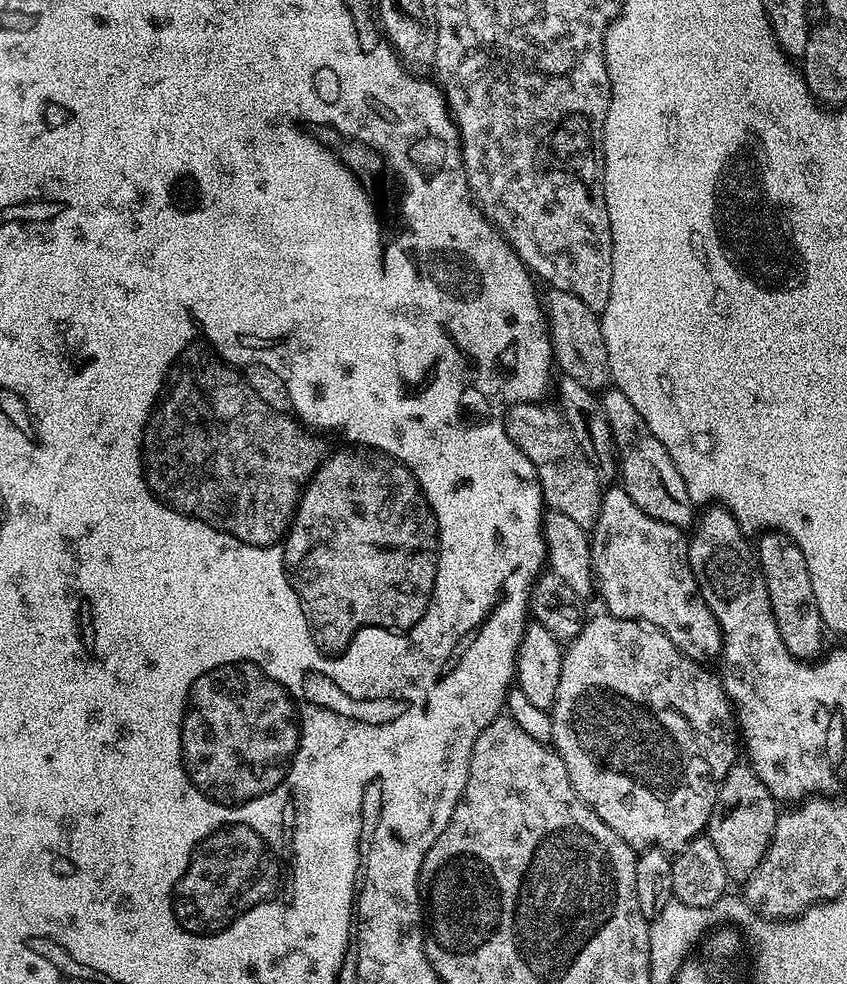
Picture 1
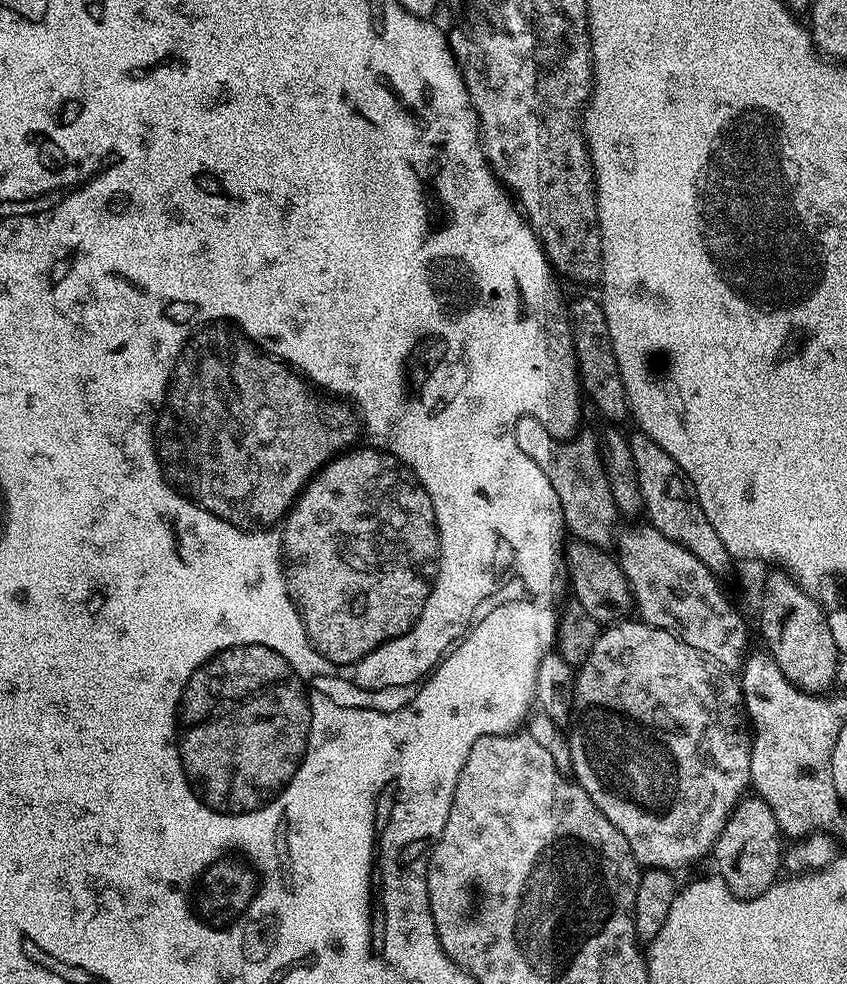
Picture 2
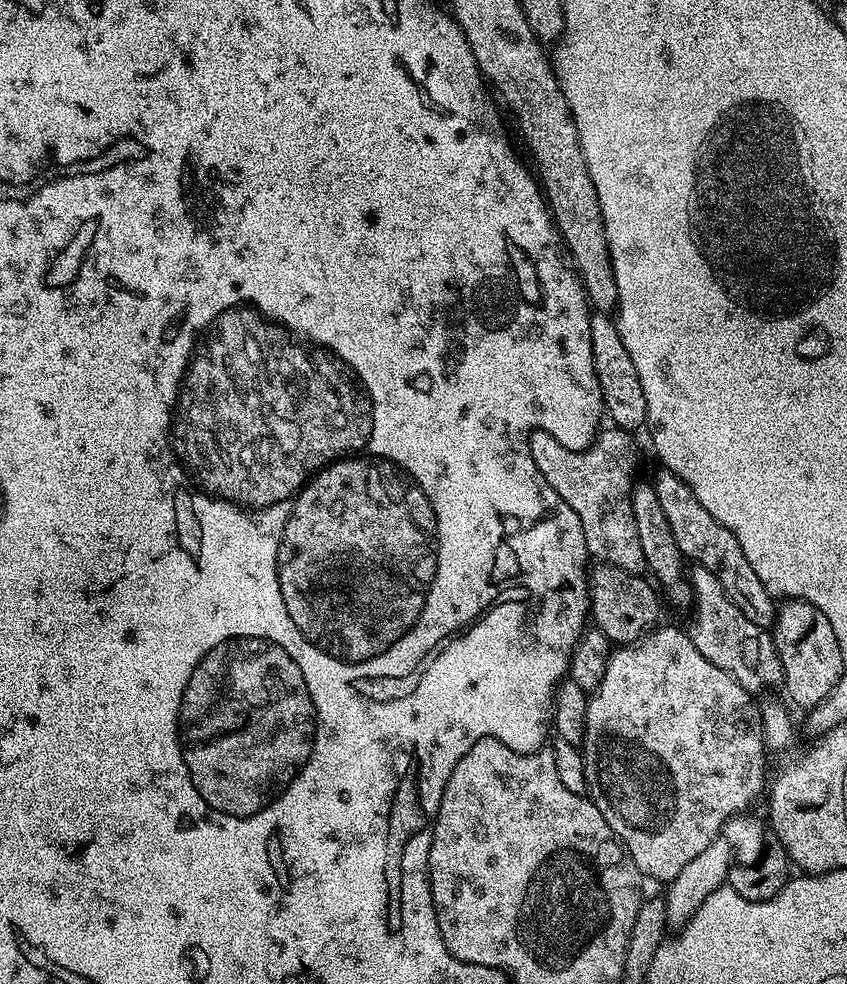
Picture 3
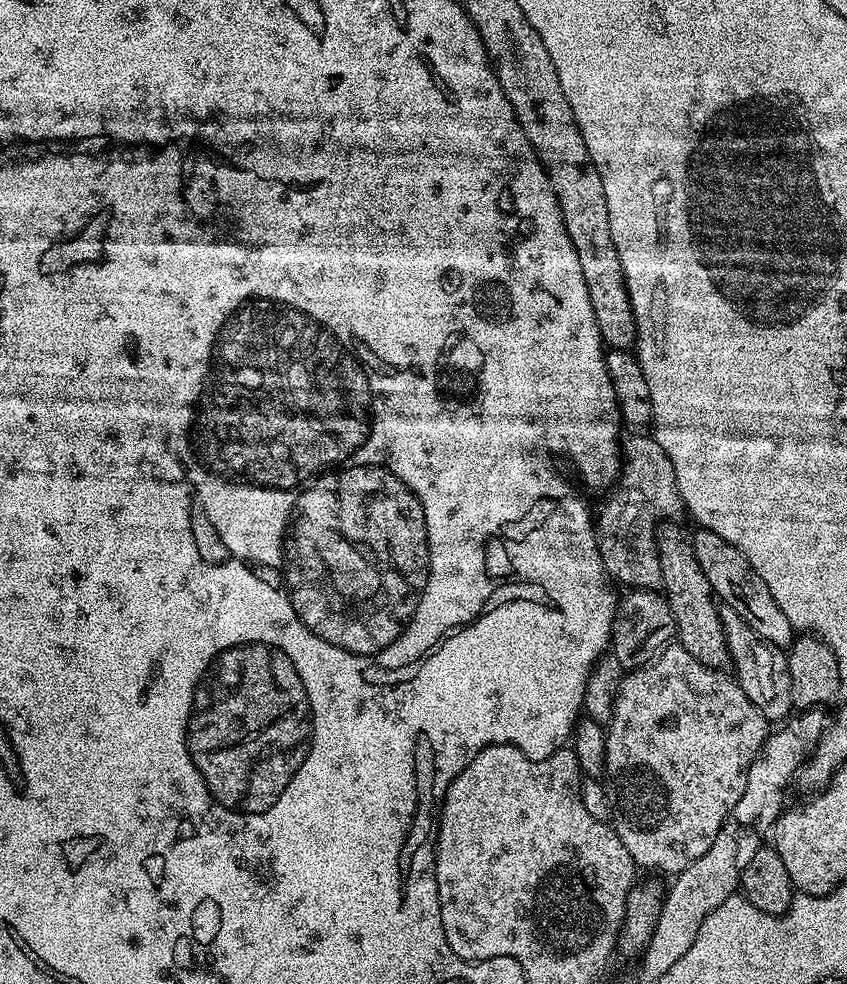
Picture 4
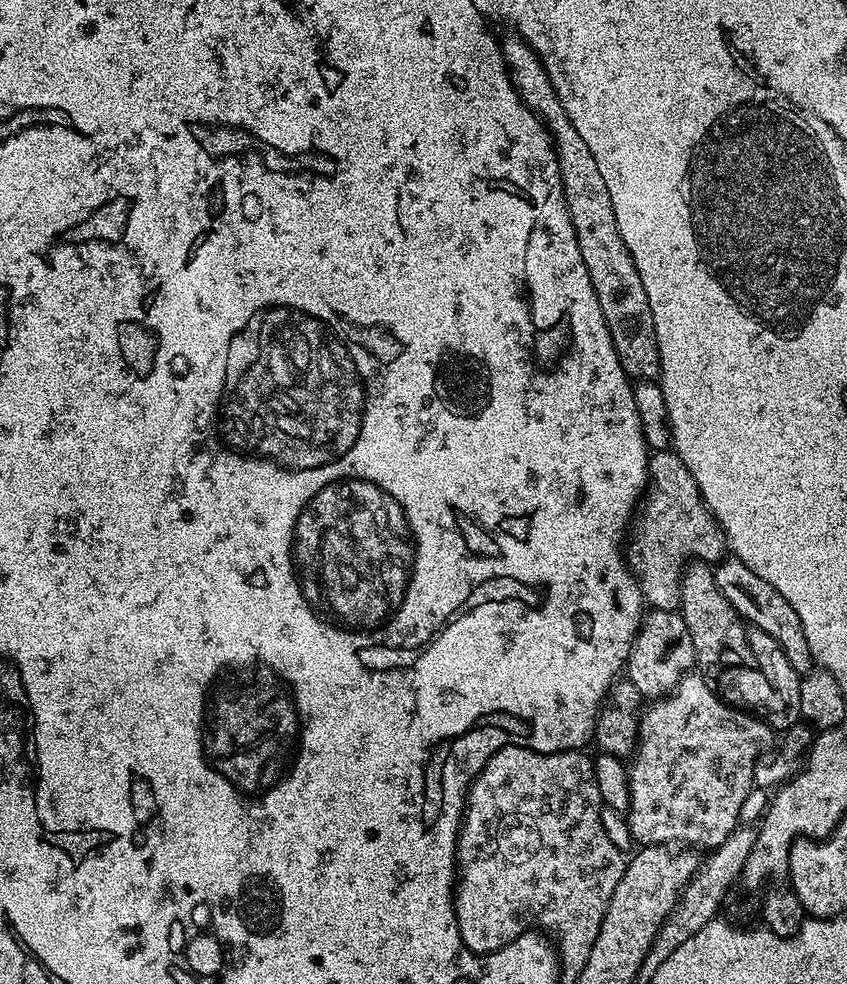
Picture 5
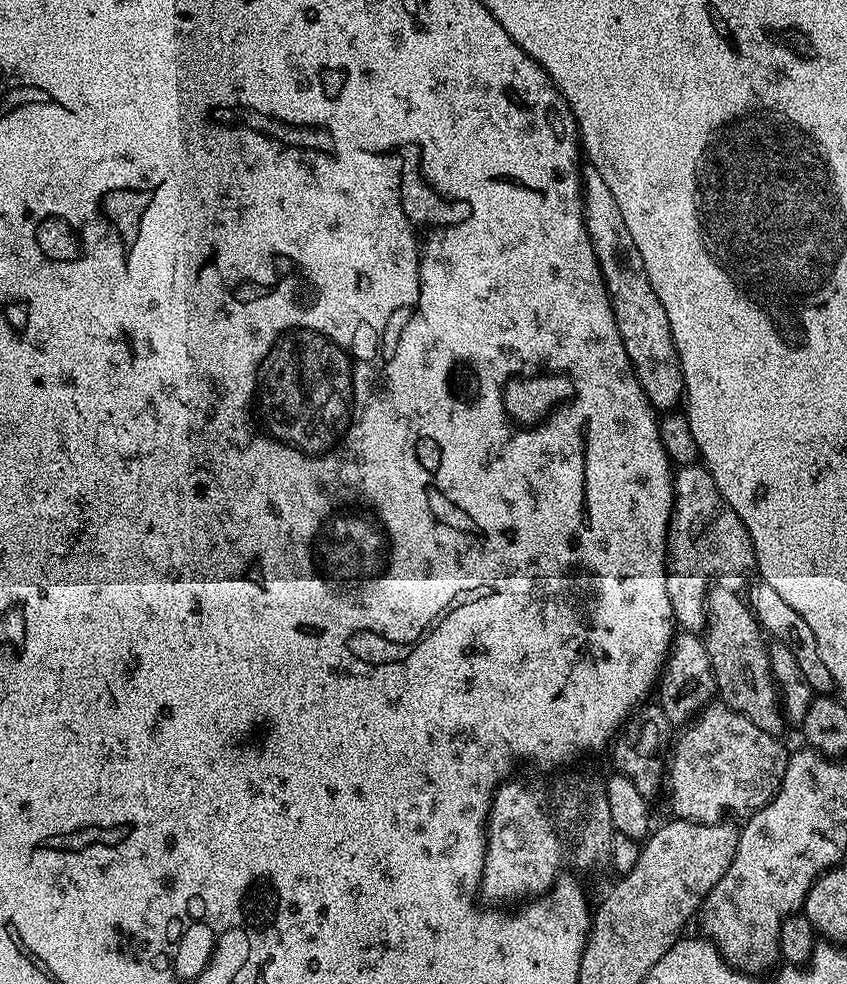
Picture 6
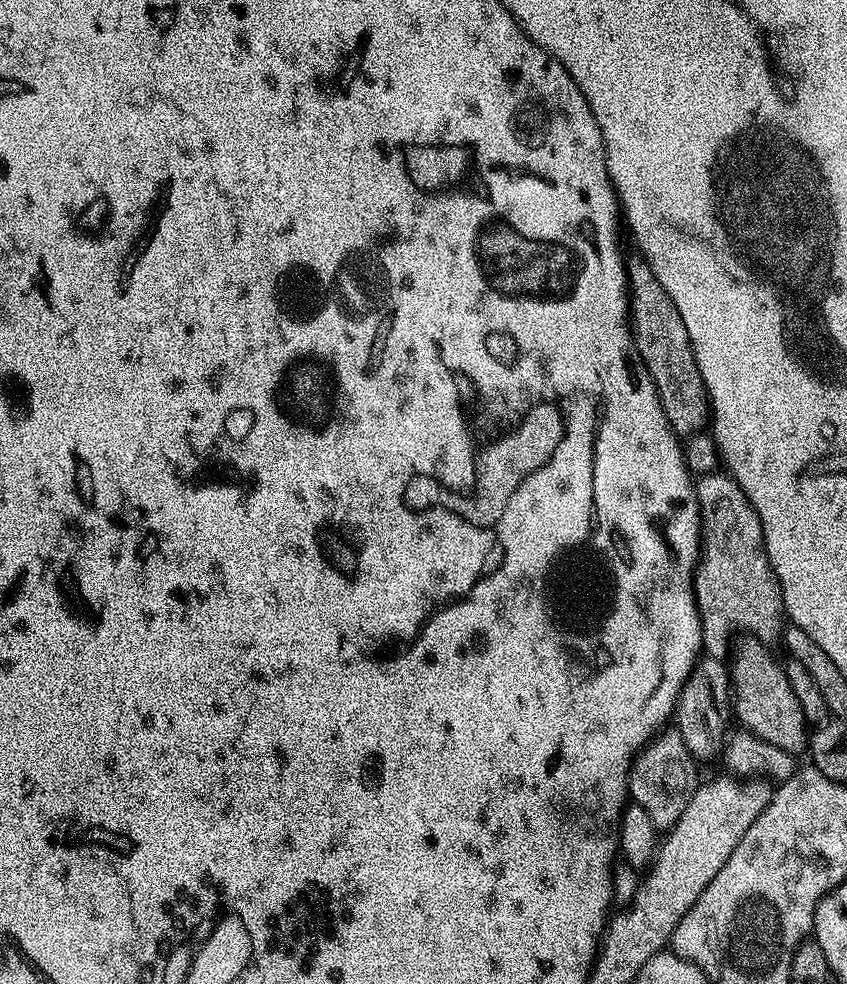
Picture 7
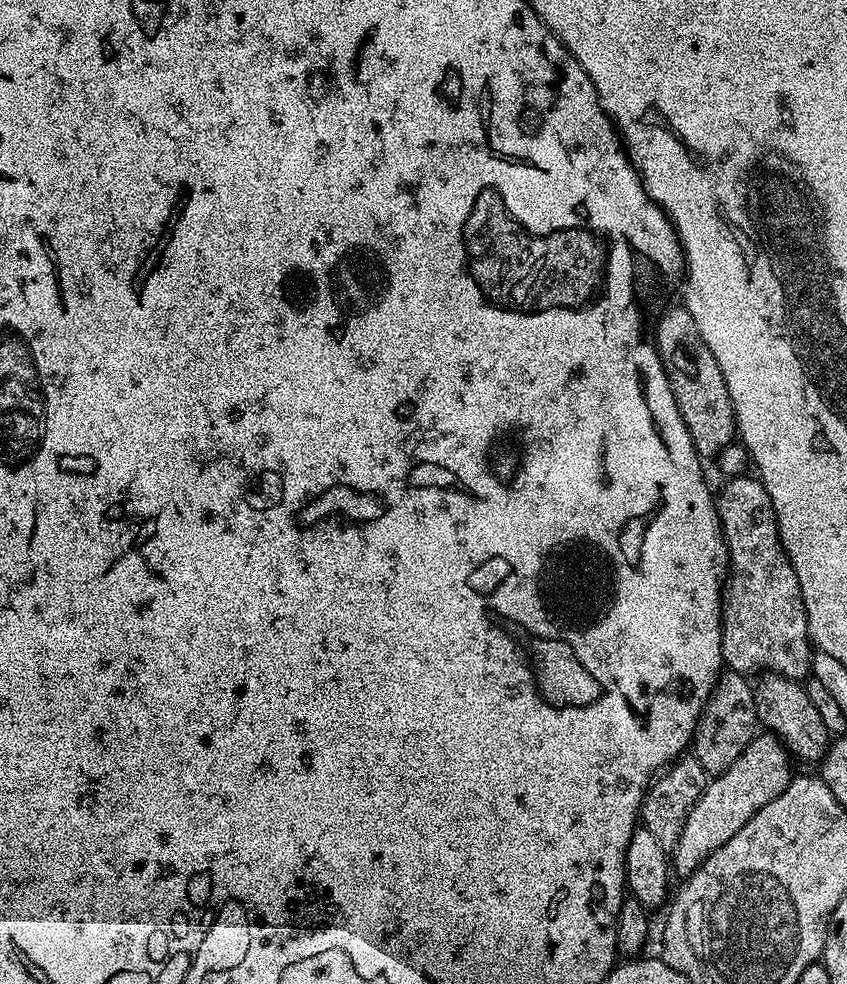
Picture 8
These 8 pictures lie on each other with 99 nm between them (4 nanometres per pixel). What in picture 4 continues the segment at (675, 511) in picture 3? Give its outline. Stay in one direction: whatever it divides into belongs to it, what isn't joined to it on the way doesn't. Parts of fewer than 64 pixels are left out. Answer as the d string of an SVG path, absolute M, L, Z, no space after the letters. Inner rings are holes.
M697 527L695 531L690 536L694 546L694 558L698 558L698 566L702 566L702 574L706 574L706 582L710 582L719 603L733 608L738 618L742 618L742 622L746 622L746 626L750 626L750 630L754 630L754 634L761 636L768 644L781 650L791 648L794 629L790 618L786 618L786 614L782 614L778 607L778 602L774 602L770 586L766 586L766 582L762 582L762 578L754 574L754 566L746 562L746 554L742 554L738 546L730 546L726 538L718 538L718 534L710 530Z

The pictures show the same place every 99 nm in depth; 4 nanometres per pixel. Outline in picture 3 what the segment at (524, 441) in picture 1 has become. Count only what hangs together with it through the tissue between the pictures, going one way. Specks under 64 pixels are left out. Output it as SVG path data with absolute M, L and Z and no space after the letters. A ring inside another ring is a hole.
M608 426L605 432L604 429L597 431L596 439L589 448L575 452L562 447L548 432L537 430L528 436L528 445L534 466L538 466L542 478L546 478L562 502L578 514L582 534L586 534L589 557L640 574L645 571L646 565L642 546L638 546L636 526L630 522L632 501L629 496L634 483L632 471L636 468L636 448L632 439L624 429Z

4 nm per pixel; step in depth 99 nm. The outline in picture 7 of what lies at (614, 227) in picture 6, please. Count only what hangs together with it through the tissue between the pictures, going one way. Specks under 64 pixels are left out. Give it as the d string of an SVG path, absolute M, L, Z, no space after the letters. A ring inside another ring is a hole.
M639 254L627 257L626 271L628 274L628 286L630 289L630 323L632 337L636 340L636 353L640 356L640 363L646 366L650 378L656 387L658 398L662 402L662 410L668 419L668 425L677 437L687 438L695 436L697 431L703 429L710 420L708 406L708 391L702 382L702 374L696 365L696 359L690 346L690 338L686 334L686 326L682 323L682 314L678 314L678 306L666 294L666 290L654 278L654 270L648 261Z

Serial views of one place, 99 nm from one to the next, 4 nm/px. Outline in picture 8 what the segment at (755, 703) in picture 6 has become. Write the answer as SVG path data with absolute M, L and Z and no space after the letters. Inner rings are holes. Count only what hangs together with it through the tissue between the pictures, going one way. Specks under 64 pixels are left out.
M765 671L760 678L754 684L757 721L763 727L765 724L768 727L765 729L770 730L771 735L777 736L797 761L823 760L828 752L830 733L826 722L822 722L822 717L818 715L814 702L810 702L807 687L799 680L779 676L776 672Z

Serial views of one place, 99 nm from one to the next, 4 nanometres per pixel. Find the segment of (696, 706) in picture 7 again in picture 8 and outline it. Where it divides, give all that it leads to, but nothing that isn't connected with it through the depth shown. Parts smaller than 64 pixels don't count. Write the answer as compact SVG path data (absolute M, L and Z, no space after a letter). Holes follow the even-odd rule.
M721 671L708 705L704 707L704 713L696 724L694 755L709 774L725 772L734 762L734 758L738 758L738 754L742 754L742 750L746 750L748 743L758 734L756 693L748 680L747 675L739 672Z

